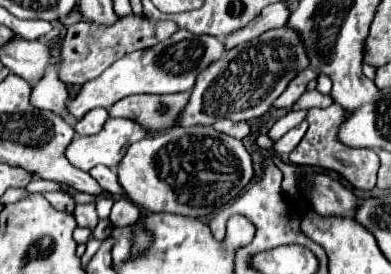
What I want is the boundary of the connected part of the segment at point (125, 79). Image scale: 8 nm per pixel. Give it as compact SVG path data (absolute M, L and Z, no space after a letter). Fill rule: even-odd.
M188 30L174 32L172 38L148 48L136 50L114 62L108 70L104 70L98 78L86 82L74 100L66 104L66 110L80 120L92 108L110 108L118 100L130 94L172 94L192 90L196 78L202 70L206 70L214 60L224 54L224 44L214 36L198 36Z

